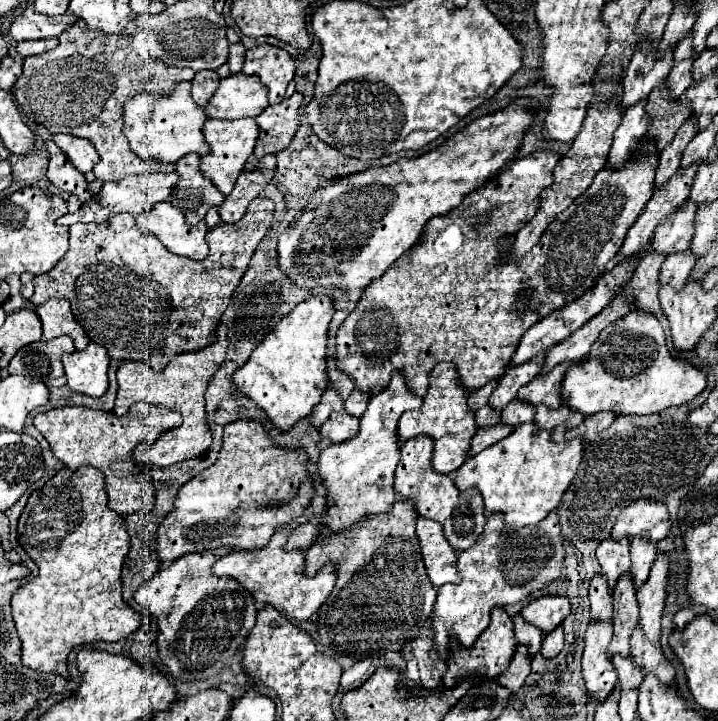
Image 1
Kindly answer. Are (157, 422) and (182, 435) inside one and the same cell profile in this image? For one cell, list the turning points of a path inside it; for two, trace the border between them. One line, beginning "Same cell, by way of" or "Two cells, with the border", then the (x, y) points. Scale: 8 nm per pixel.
Two cells, with the border (132, 453), (134, 447), (140, 441), (155, 441), (165, 430), (173, 429), (182, 424), (182, 416), (175, 409), (171, 410), (159, 406)

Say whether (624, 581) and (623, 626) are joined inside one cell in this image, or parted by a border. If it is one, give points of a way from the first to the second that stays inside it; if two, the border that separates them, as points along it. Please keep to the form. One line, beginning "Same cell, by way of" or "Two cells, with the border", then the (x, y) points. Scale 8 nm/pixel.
Same cell, by way of (627, 624)

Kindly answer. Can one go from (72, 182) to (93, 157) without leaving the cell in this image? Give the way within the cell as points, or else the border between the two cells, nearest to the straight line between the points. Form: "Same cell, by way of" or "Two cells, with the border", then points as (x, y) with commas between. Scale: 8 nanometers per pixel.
Two cells, with the border (52, 135), (53, 142), (69, 158), (70, 165), (73, 165), (74, 169), (77, 169), (84, 175)

